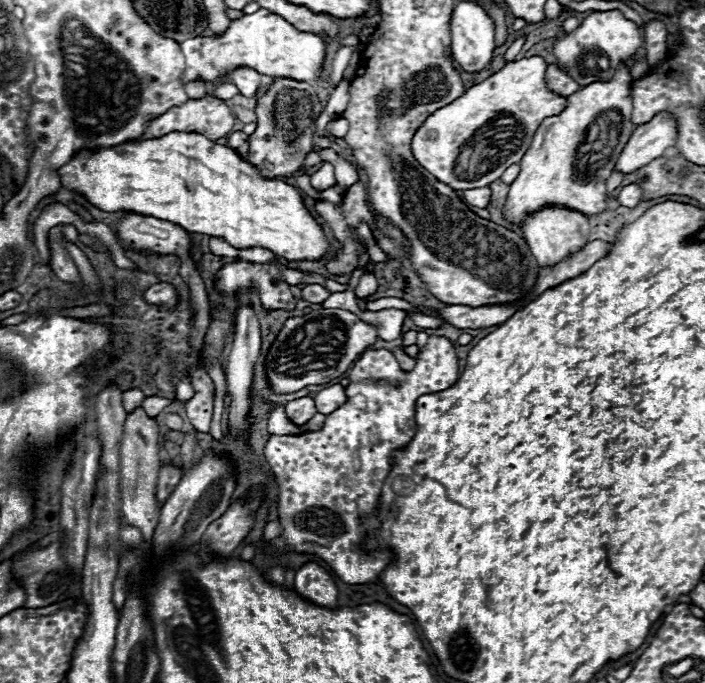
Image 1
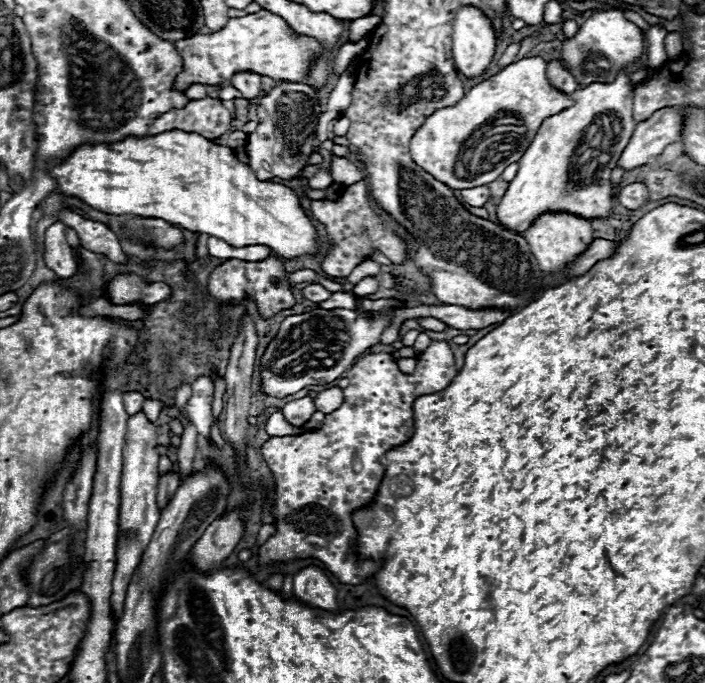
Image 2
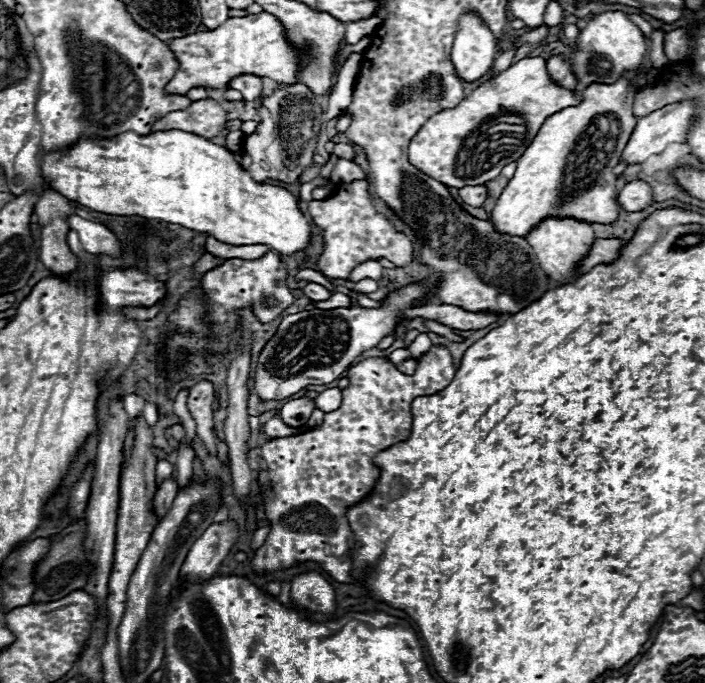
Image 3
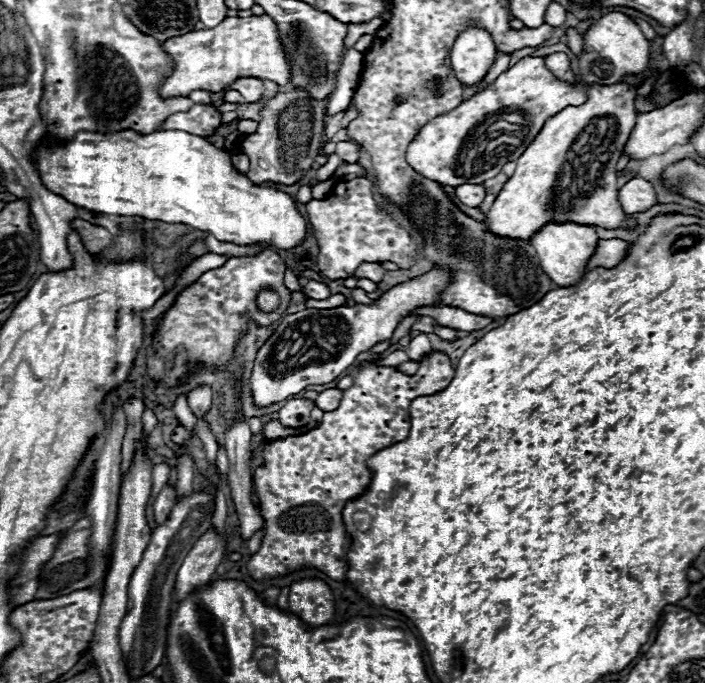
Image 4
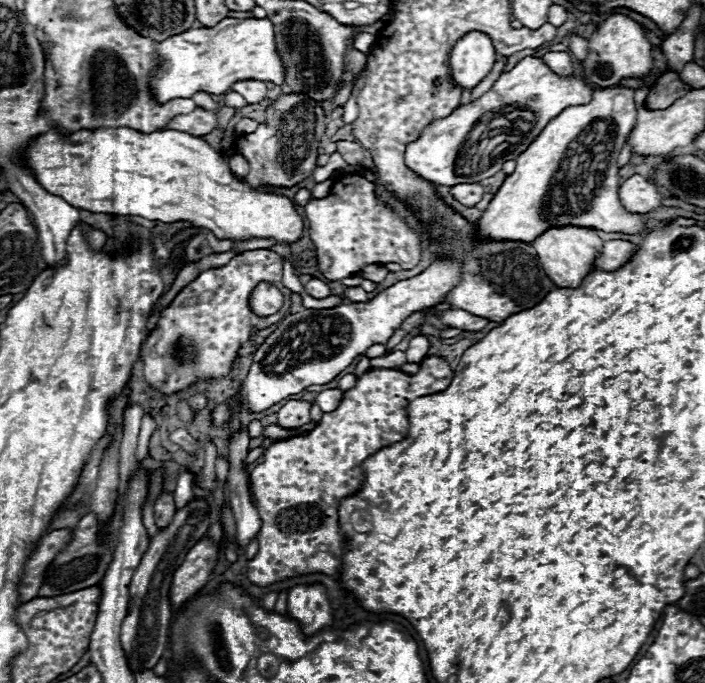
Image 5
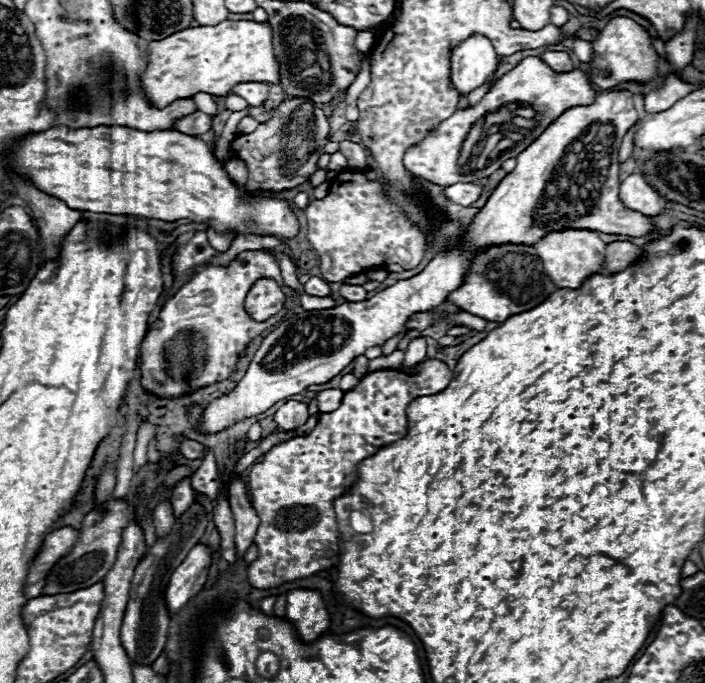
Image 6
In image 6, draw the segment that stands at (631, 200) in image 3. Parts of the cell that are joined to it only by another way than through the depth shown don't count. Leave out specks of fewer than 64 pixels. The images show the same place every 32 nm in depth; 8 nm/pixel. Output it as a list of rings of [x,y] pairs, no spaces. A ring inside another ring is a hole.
[[[632,174],[620,184],[620,200],[626,208],[652,216],[664,210],[664,198],[650,186],[642,174]]]

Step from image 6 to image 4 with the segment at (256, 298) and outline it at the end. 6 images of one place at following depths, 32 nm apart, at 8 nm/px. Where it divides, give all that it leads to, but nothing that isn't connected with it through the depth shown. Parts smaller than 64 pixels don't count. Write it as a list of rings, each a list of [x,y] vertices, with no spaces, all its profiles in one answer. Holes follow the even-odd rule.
[[[260,292],[258,296],[258,306],[264,310],[264,312],[272,312],[280,306],[280,298],[276,292]]]

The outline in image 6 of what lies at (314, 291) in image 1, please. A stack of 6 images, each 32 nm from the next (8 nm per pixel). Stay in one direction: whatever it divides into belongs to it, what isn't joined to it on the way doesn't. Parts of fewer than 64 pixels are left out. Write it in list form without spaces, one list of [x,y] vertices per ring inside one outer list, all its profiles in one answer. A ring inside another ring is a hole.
[[[312,276],[306,284],[304,284],[304,290],[306,294],[310,296],[318,296],[318,298],[324,298],[324,296],[330,296],[330,286],[324,278],[318,278],[318,276]]]

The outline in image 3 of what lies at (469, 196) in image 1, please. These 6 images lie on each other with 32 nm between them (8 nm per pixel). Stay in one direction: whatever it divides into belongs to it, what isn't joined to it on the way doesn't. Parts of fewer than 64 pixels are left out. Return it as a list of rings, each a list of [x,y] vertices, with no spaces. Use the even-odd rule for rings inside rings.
[[[464,186],[458,190],[460,198],[464,204],[470,204],[470,206],[482,206],[484,200],[488,198],[488,188],[486,186]]]

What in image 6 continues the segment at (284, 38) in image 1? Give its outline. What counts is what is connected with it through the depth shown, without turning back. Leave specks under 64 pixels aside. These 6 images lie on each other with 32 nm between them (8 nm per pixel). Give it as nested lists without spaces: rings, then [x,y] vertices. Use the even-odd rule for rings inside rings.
[[[224,20],[218,26],[198,26],[188,28],[182,32],[176,32],[164,40],[150,42],[150,64],[146,72],[142,74],[142,86],[148,96],[148,100],[164,108],[166,104],[174,102],[176,98],[192,98],[198,92],[214,94],[214,96],[226,96],[232,92],[234,84],[240,82],[270,82],[280,84],[280,64],[274,56],[272,48],[272,28],[268,22],[254,22],[254,20]]]

